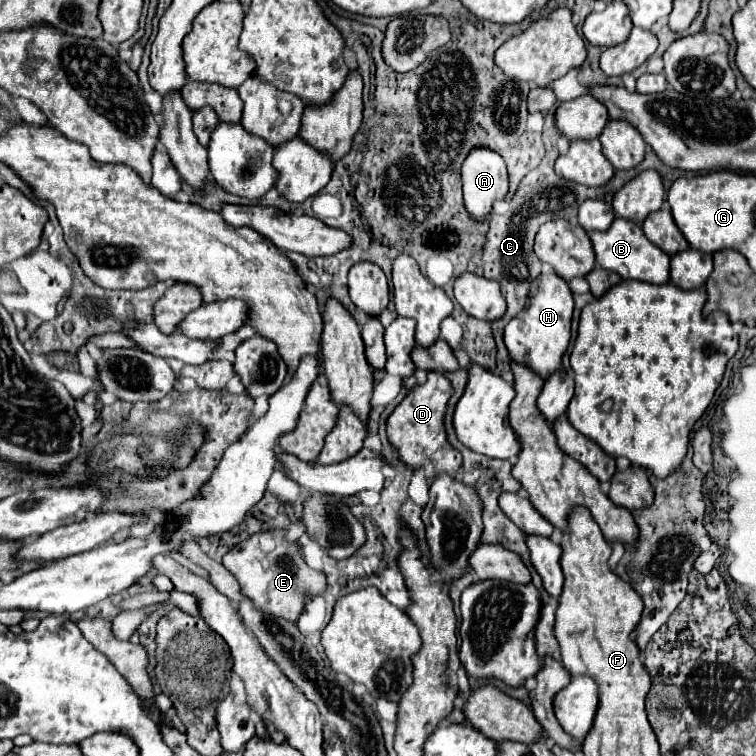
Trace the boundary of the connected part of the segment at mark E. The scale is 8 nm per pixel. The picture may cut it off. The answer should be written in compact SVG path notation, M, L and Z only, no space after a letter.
M275 529L275 549L269 551L267 555L259 545L259 533L257 533L247 541L235 545L223 557L223 565L237 577L243 595L247 595L263 613L273 613L291 623L297 623L301 609L305 605L305 595L309 593L317 595L325 589L323 571L313 571L305 565L299 543L285 541L285 529Z

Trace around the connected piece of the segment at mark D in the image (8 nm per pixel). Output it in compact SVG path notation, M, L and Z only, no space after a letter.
M429 371L427 381L423 385L415 385L387 419L387 435L393 447L399 451L401 461L405 461L411 469L425 469L427 479L435 479L441 473L457 475L461 467L461 455L447 441L443 423L451 391L451 381L443 373Z

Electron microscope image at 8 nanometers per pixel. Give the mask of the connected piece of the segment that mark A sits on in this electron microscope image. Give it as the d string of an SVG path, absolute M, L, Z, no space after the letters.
M473 149L461 167L465 209L475 223L489 221L495 201L509 191L507 169L501 155L489 149Z

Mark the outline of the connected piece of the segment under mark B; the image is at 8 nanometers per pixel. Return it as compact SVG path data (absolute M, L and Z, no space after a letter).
M617 217L607 231L593 231L591 243L597 255L597 265L619 273L623 279L637 279L651 285L663 285L669 281L669 255L653 245L637 223Z

